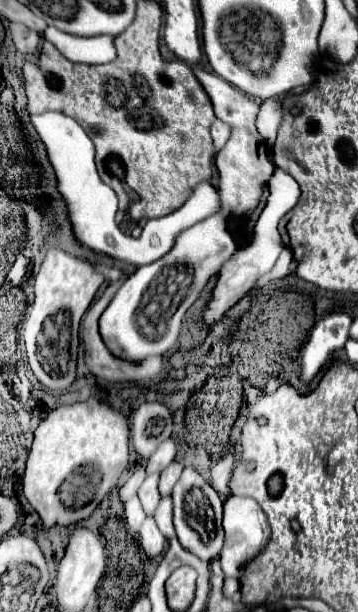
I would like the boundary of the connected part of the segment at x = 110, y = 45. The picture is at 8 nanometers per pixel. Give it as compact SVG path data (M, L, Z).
M47 27L43 37L47 41L51 41L63 57L67 57L69 61L75 61L75 63L103 65L103 63L111 63L117 57L113 37L105 37L105 35L77 37L77 35L63 33L55 27Z

